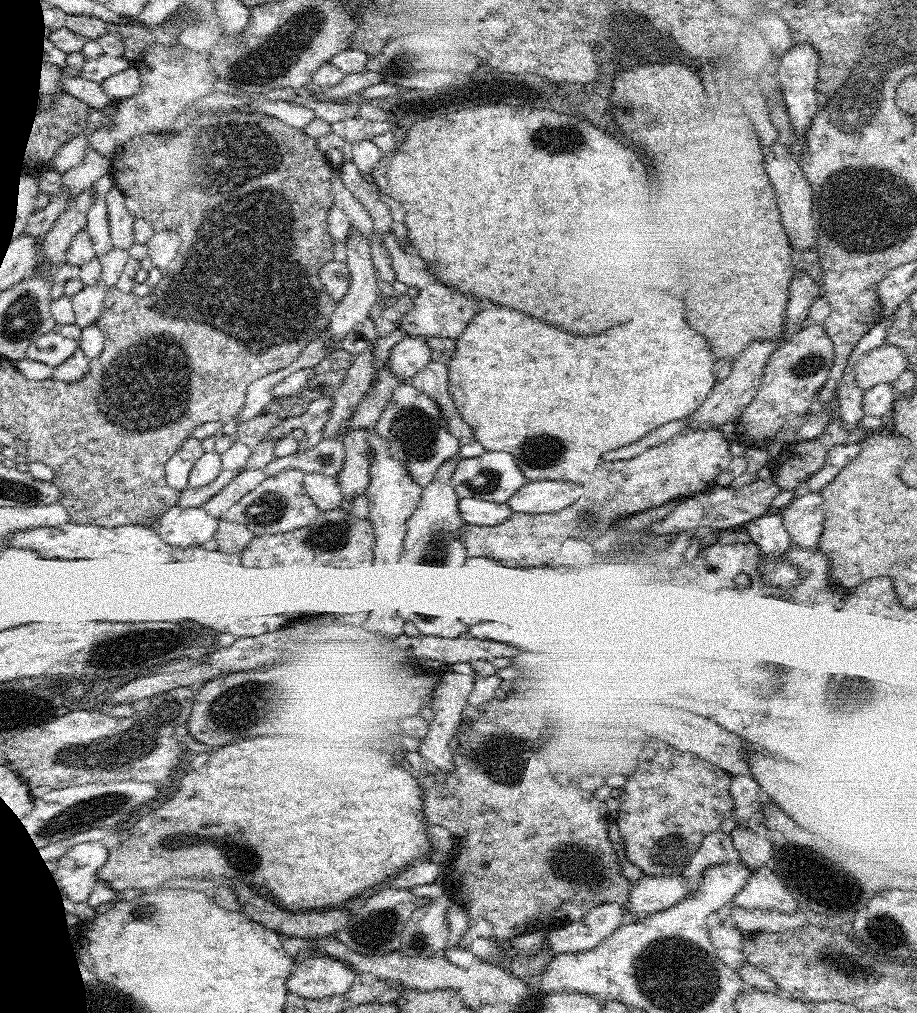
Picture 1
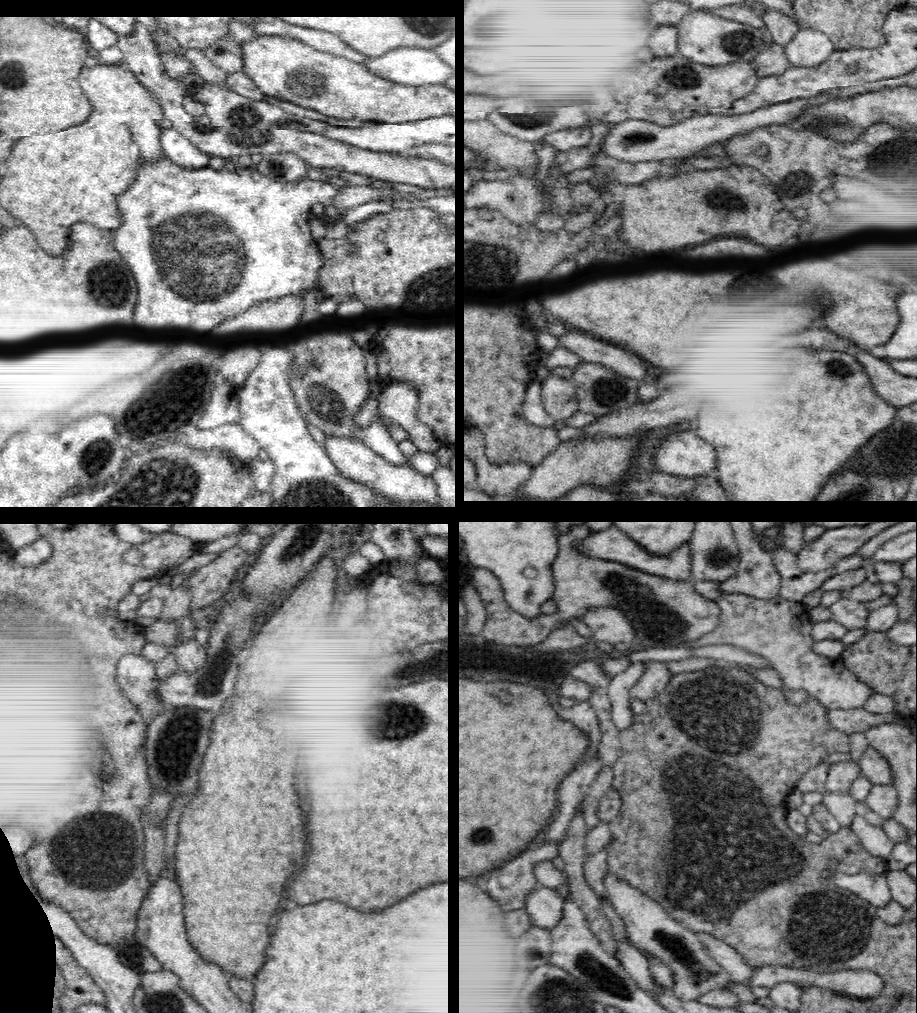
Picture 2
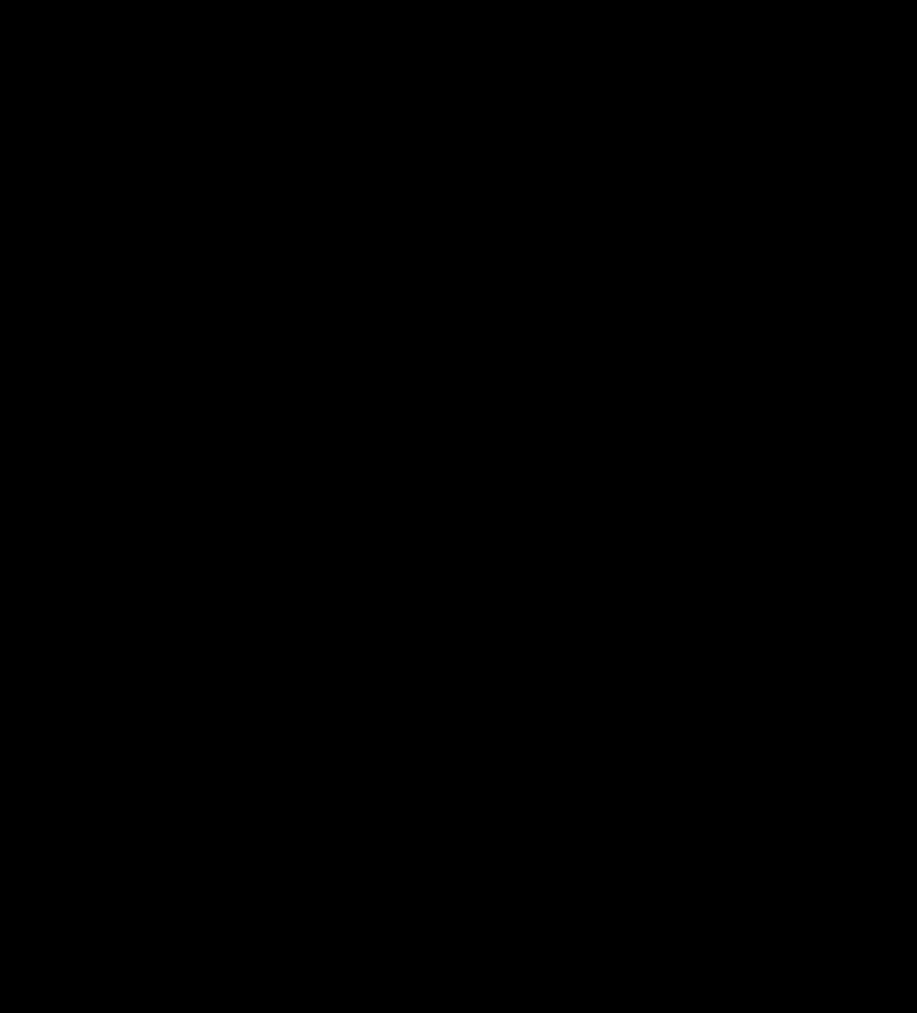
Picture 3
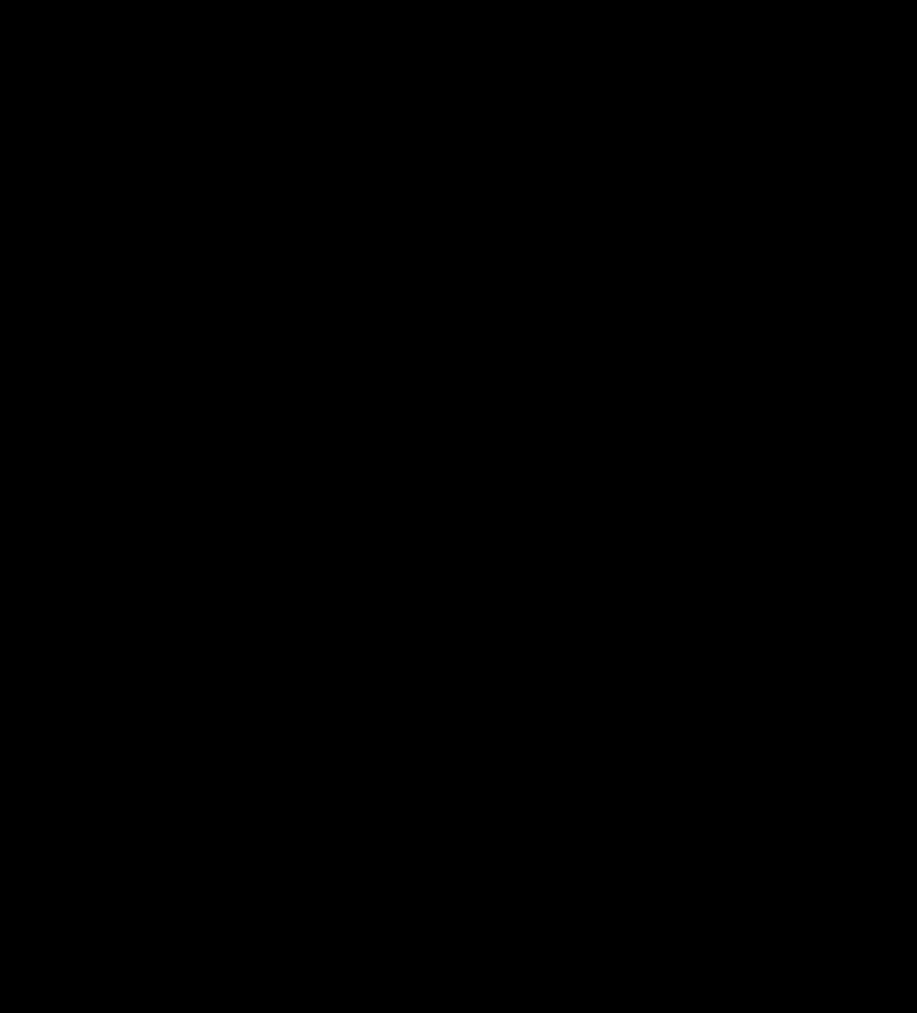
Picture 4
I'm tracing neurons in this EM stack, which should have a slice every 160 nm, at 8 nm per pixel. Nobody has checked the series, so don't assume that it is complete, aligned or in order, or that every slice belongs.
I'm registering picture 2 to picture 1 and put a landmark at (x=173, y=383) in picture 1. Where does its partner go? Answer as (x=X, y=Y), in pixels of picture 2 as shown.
(x=797, y=928)

